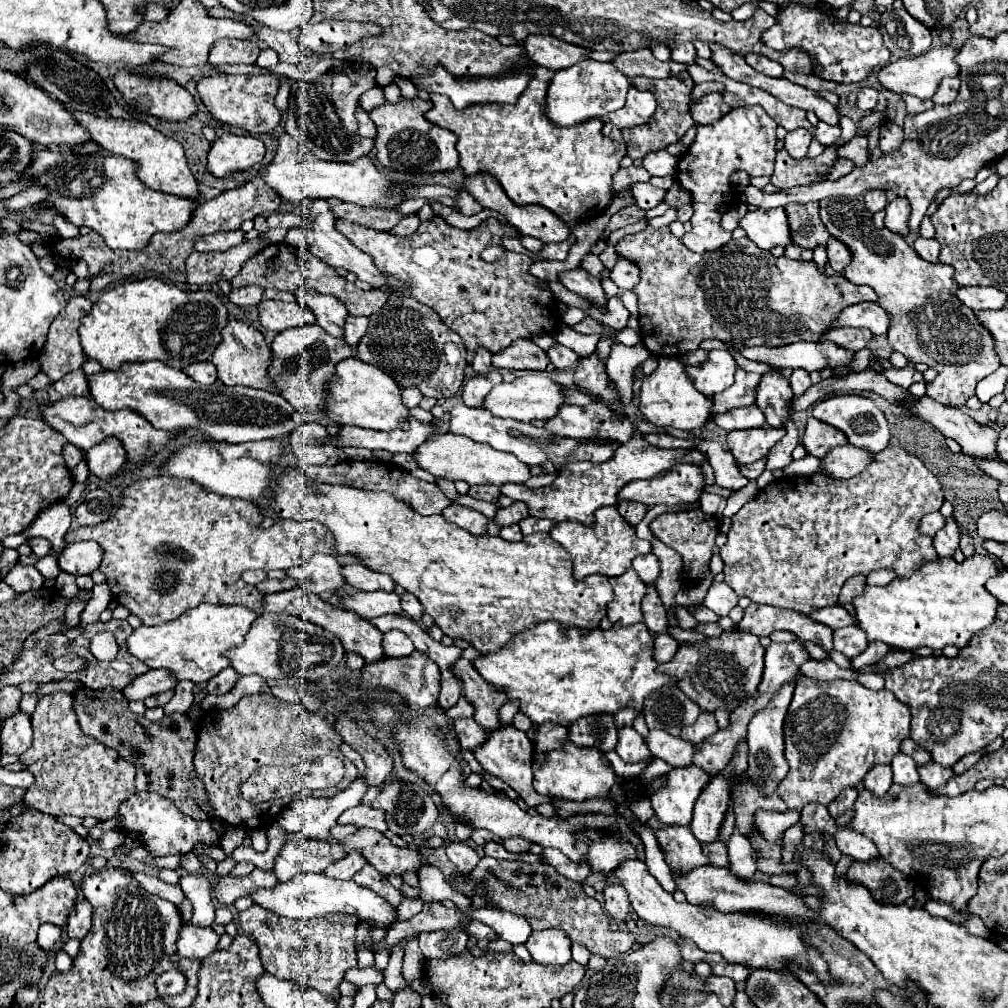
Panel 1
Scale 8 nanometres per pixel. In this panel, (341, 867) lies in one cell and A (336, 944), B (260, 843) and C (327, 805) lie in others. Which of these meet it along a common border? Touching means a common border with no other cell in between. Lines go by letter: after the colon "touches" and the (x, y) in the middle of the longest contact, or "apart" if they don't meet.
A: apart
B: apart
C: apart

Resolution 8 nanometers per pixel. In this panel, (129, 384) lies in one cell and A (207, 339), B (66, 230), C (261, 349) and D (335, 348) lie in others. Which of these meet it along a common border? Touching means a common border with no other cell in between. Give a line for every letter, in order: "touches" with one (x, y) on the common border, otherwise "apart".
A: touches (143, 361)
B: apart
C: touches (247, 386)
D: touches (290, 403)

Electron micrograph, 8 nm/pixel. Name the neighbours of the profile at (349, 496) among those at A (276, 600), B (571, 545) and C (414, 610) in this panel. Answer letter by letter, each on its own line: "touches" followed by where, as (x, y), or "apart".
A: apart
B: touches (571, 562)
C: touches (416, 599)

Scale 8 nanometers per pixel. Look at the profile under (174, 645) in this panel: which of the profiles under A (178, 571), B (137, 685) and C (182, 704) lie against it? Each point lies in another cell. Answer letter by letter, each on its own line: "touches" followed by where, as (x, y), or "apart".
A: touches (200, 603)
B: touches (167, 672)
C: touches (188, 679)

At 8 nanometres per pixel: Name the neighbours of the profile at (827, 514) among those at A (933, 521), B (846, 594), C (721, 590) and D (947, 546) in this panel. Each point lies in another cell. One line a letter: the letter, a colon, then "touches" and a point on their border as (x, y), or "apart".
A: touches (919, 523)
B: touches (845, 582)
C: touches (732, 588)
D: touches (933, 547)

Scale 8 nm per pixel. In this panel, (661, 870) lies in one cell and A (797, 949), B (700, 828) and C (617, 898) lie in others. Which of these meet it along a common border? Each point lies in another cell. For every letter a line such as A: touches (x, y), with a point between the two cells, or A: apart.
A: touches (656, 879)
B: apart
C: apart

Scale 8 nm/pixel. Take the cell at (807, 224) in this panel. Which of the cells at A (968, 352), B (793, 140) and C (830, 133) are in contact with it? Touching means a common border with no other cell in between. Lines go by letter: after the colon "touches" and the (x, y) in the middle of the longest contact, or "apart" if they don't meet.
A: touches (822, 221)
B: apart
C: apart

